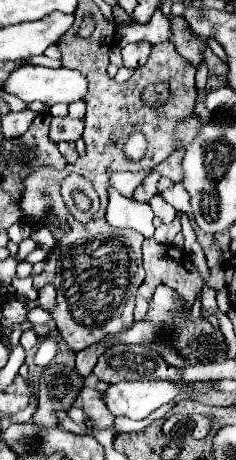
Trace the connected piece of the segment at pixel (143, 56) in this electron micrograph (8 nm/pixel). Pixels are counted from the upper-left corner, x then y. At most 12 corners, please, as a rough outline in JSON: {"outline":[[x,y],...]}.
{"outline":[[136,42],[122,48],[126,68],[140,68],[152,44]]}

